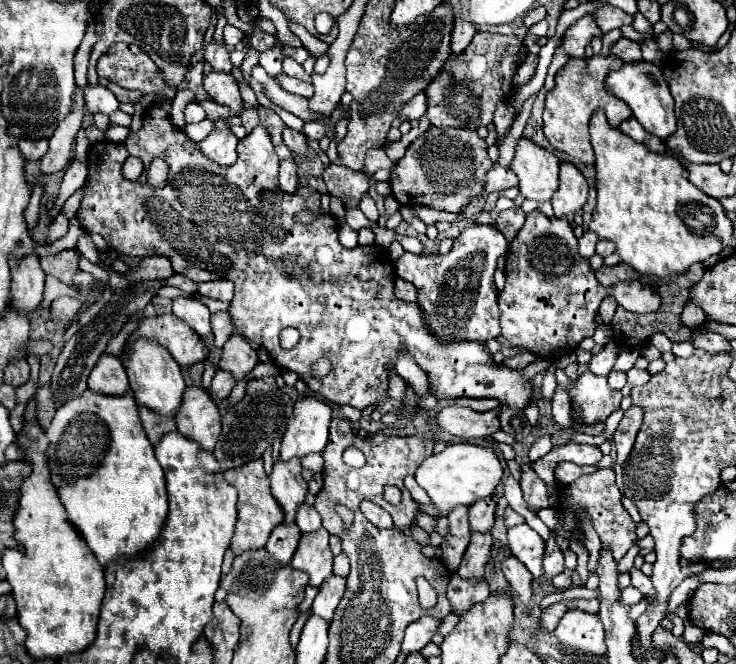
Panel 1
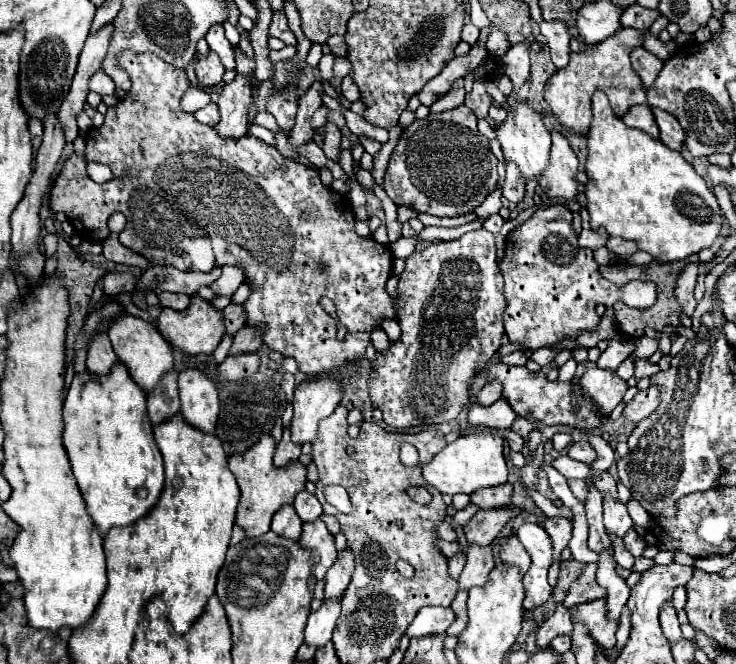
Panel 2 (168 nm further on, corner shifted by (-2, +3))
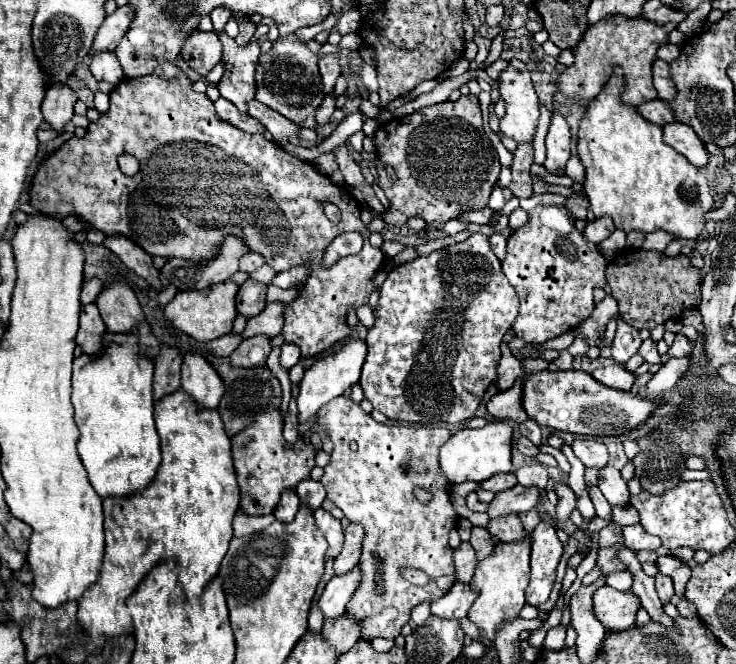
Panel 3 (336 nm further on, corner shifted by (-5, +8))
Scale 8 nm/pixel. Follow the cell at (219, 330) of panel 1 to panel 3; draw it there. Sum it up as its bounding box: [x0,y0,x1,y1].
[237,280,267,318]

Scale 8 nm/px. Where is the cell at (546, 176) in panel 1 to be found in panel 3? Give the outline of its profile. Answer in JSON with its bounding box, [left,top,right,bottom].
[499,58,539,144]

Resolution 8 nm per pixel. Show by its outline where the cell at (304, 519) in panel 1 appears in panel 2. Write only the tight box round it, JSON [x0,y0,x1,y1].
[294,489,322,523]

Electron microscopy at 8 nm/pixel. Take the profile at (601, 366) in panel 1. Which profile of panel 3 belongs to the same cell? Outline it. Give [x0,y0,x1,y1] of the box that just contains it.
[611,316,643,364]

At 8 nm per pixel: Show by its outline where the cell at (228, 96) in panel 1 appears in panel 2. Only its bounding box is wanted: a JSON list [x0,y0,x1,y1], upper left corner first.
[196,53,224,87]

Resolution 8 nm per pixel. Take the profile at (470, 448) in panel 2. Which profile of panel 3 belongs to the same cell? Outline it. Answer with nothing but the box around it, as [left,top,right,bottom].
[441,422,513,484]

